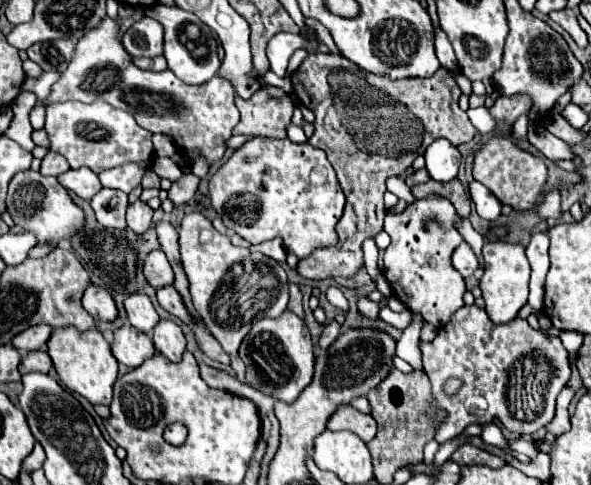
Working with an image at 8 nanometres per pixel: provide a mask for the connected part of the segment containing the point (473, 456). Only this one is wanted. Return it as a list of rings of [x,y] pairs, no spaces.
[[[462,444],[454,454],[452,454],[452,460],[458,464],[458,466],[488,466],[488,468],[502,468],[506,462],[494,454],[488,454],[472,444]]]

